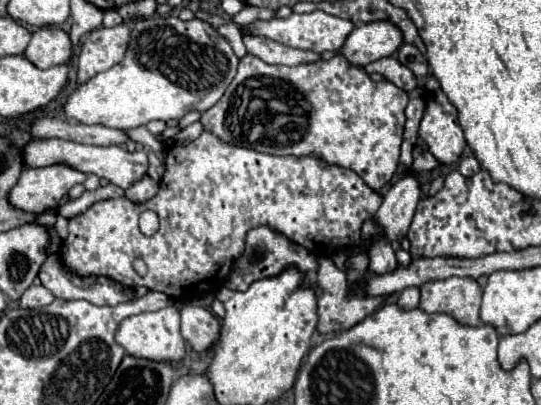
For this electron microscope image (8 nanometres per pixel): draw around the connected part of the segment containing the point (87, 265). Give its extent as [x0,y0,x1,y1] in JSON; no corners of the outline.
[60,132,382,300]

